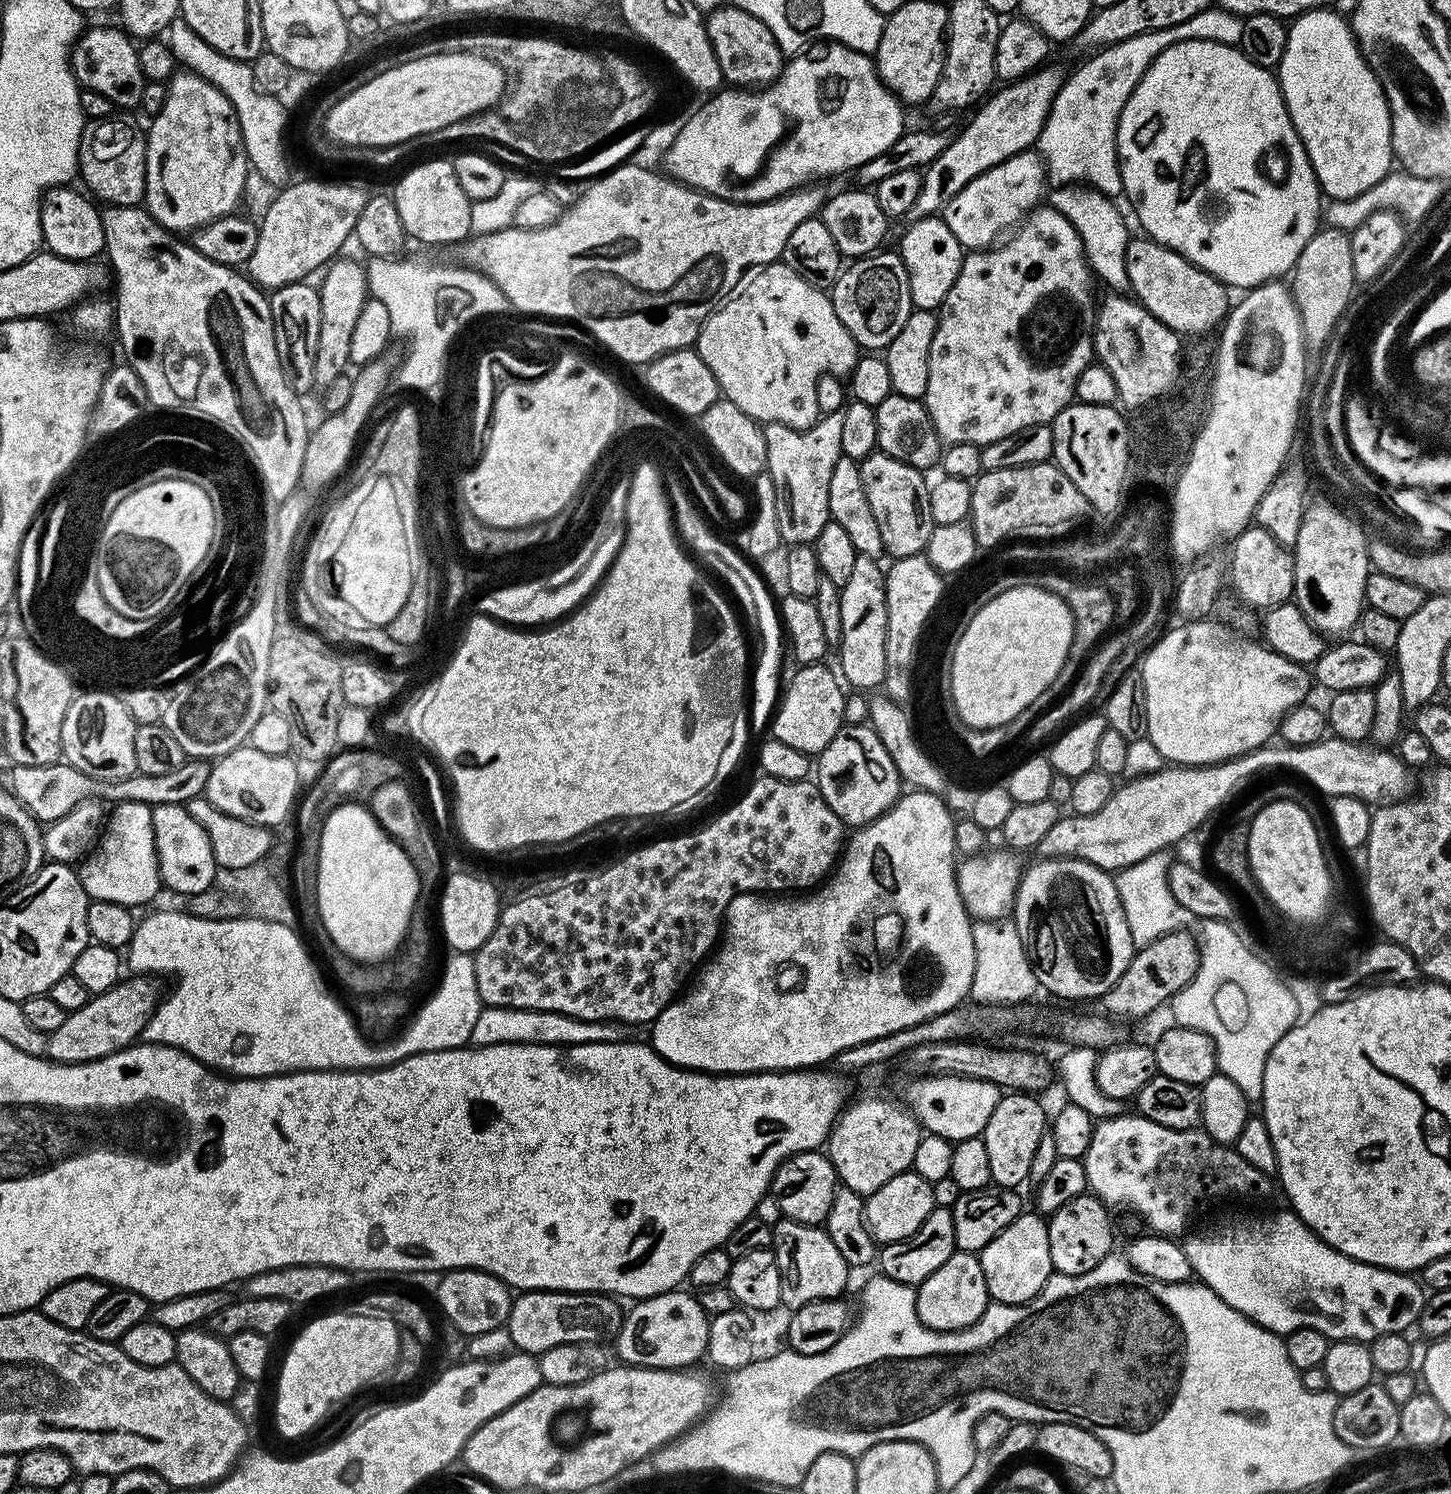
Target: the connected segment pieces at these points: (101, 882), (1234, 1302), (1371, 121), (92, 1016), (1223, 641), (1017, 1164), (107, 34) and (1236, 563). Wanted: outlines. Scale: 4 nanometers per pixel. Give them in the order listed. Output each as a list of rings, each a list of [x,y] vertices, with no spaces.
[[[129,800],[119,801],[115,805],[116,808],[111,809],[110,815],[107,817],[106,823],[104,825],[103,832],[100,833],[100,843],[88,853],[86,859],[79,865],[78,875],[82,886],[84,887],[84,892],[92,900],[105,900],[106,902],[118,902],[119,904],[126,904],[129,906],[137,906],[136,904],[148,904],[156,896],[156,891],[161,891],[162,881],[160,878],[160,867],[156,861],[156,843],[154,842],[154,826],[152,825],[152,808],[149,805],[143,804],[142,802],[130,802]]]
[[[1291,1210],[1276,1212],[1273,1216],[1244,1216],[1213,1232],[1196,1232],[1193,1236],[1187,1236],[1183,1237],[1183,1259],[1191,1271],[1192,1268],[1196,1271],[1195,1279],[1214,1290],[1214,1294],[1218,1294],[1226,1306],[1277,1334],[1291,1334],[1300,1328],[1312,1328],[1332,1342],[1371,1342],[1386,1334],[1407,1333],[1407,1328],[1419,1321],[1424,1309],[1426,1292],[1415,1275],[1370,1265],[1334,1250],[1321,1236],[1315,1236]]]
[[[1327,7],[1313,8],[1291,21],[1278,79],[1292,125],[1300,135],[1320,191],[1325,197],[1349,200],[1370,190],[1370,186],[1393,171],[1392,116],[1388,112],[1388,99],[1356,44],[1351,23],[1341,13]]]
[[[124,978],[110,990],[95,993],[88,999],[86,1006],[82,1006],[82,1010],[70,1012],[66,1022],[62,1022],[62,1026],[58,1026],[58,1030],[47,1033],[47,1059],[54,1060],[58,1064],[85,1064],[94,1062],[98,1058],[106,1058],[110,1054],[121,1052],[124,1048],[129,1047],[143,1033],[144,1027],[155,1014],[158,1003],[156,988],[150,981],[140,980],[144,978],[132,979],[136,980]]]
[[[1212,618],[1191,620],[1179,623],[1178,627],[1168,631],[1147,654],[1140,673],[1143,678],[1144,688],[1144,712],[1145,735],[1156,750],[1161,759],[1176,766],[1207,766],[1223,763],[1236,756],[1242,756],[1252,752],[1256,748],[1265,747],[1271,740],[1271,736],[1277,733],[1279,721],[1283,719],[1292,708],[1303,703],[1309,696],[1308,688],[1312,686],[1309,671],[1301,664],[1287,659],[1280,653],[1276,653],[1263,643],[1256,644],[1236,633],[1228,630],[1222,623],[1214,622]]]
[[[1013,1091],[1001,1095],[998,1106],[994,1106],[994,1114],[990,1114],[990,1122],[986,1122],[982,1138],[986,1142],[986,1155],[990,1157],[990,1174],[992,1184],[1002,1188],[1019,1189],[1030,1174],[1030,1162],[1034,1162],[1034,1150],[1038,1150],[1038,1142],[1046,1131],[1044,1108],[1035,1095]]]
[[[119,27],[90,28],[81,35],[72,49],[72,73],[76,75],[77,84],[98,90],[98,94],[106,94],[106,98],[110,98],[117,109],[139,109],[146,81],[138,62],[138,48],[133,37]]]
[[[1249,526],[1235,537],[1230,556],[1230,580],[1236,596],[1252,608],[1269,610],[1293,599],[1293,553],[1271,536],[1264,528]]]

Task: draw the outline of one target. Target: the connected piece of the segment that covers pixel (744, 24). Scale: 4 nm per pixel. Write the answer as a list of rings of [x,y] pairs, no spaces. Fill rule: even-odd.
[[[725,6],[713,8],[707,13],[706,27],[714,58],[718,58],[720,75],[729,85],[740,90],[756,90],[761,86],[773,84],[784,71],[785,53],[781,52],[774,34],[754,14],[741,8]]]

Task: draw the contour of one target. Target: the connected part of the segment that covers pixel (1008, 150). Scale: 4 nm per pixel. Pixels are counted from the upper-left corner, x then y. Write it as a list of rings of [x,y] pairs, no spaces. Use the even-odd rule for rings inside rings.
[[[1041,66],[1032,75],[1001,87],[1004,88],[1001,92],[993,91],[971,113],[972,121],[952,136],[950,146],[946,146],[946,150],[942,150],[942,154],[938,154],[936,161],[923,173],[918,198],[914,198],[914,206],[910,206],[908,211],[909,221],[937,215],[954,194],[978,178],[978,174],[1006,162],[1011,156],[1029,151],[1039,141],[1040,131],[1044,129],[1052,104],[1066,79],[1066,72],[1062,69],[1048,67]]]

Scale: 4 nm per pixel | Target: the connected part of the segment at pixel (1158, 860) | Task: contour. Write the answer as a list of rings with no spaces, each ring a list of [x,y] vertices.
[[[1157,854],[1148,856],[1142,862],[1138,862],[1129,868],[1122,868],[1115,873],[1116,889],[1122,902],[1122,910],[1126,914],[1126,922],[1130,926],[1132,942],[1137,949],[1145,948],[1150,942],[1154,942],[1159,936],[1167,932],[1177,931],[1177,909],[1170,894],[1168,885],[1168,869],[1170,860],[1167,855]]]

